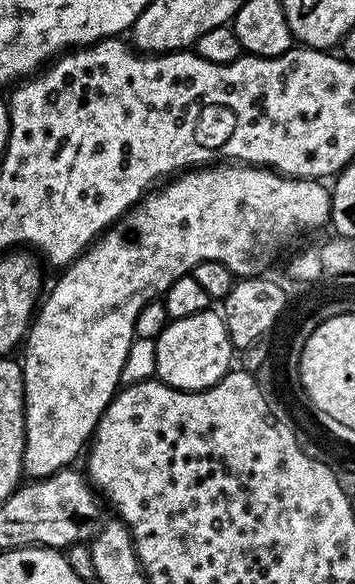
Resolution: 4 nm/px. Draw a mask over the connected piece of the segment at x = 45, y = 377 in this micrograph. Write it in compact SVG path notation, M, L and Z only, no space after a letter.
M220 162L215 166L200 166L195 170L185 170L175 178L169 179L167 183L163 186L157 187L155 190L148 193L140 203L135 204L134 207L130 208L126 215L121 220L116 221L103 236L97 239L95 244L89 246L89 248L84 251L77 260L72 261L71 264L67 265L63 269L64 272L56 280L56 285L47 292L43 297L42 303L39 305L38 311L35 313L34 319L28 329L28 335L22 344L22 352L24 348L24 360L22 359L22 367L24 370L24 470L23 475L28 478L39 478L42 476L53 476L56 472L63 472L69 466L75 465L72 464L76 459L81 459L82 453L85 451L86 445L92 439L92 431L98 426L100 421L100 415L106 410L106 406L112 399L116 397L118 389L121 387L120 375L122 374L122 366L126 362L126 354L130 354L130 346L132 345L133 340L136 339L136 331L134 330L134 322L138 318L138 310L142 310L142 306L146 306L152 300L158 300L163 297L164 293L170 290L170 286L174 286L174 282L178 282L178 278L191 274L194 270L194 266L198 266L198 262L222 262L222 266L226 266L231 272L233 277L236 278L260 278L265 275L264 272L292 243L295 242L299 236L304 236L307 232L316 232L320 227L327 225L332 218L332 194L327 187L323 188L325 185L319 180L298 180L290 176L281 176L278 172L273 172L271 168L261 168L254 164L242 164L239 162Z

